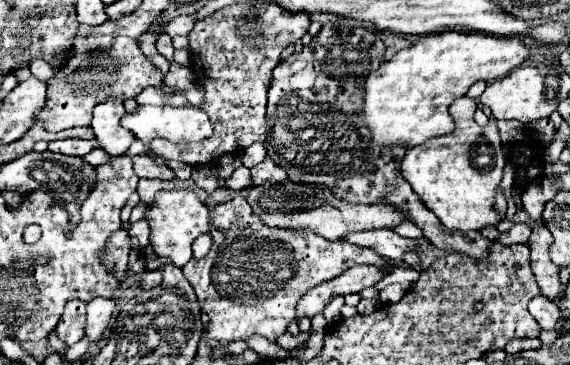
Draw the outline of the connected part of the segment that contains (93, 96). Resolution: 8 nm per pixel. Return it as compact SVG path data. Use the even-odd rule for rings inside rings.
M115 38L113 46L105 52L85 52L77 58L71 54L67 62L55 72L53 78L47 80L47 102L43 110L35 116L37 122L43 124L47 132L61 132L67 128L89 126L93 108L103 104L105 100L117 98L121 102L135 98L145 88L163 86L163 74L157 66L153 66L147 56L139 50L137 42L131 38ZM83 60L89 62L83 62ZM89 72L89 78L87 78Z

